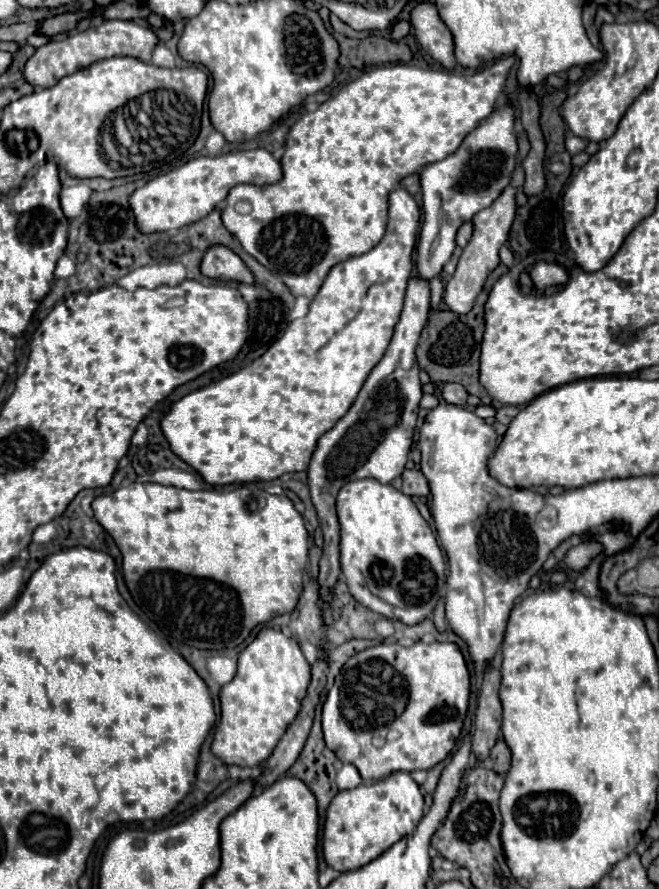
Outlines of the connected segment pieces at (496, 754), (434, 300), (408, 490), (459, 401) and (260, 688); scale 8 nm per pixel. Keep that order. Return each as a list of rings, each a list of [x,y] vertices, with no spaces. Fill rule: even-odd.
[[[498,739],[498,743],[492,747],[490,757],[492,757],[492,763],[494,763],[492,769],[498,775],[506,775],[508,769],[510,769],[510,749],[508,749],[508,745],[502,739]]]
[[[437,276],[430,281],[430,309],[437,309],[442,303],[445,290],[444,283],[442,282],[440,276]]]
[[[406,469],[402,473],[402,493],[406,495],[420,495],[420,497],[428,497],[430,495],[430,487],[428,481],[424,479],[420,469]]]
[[[444,383],[444,389],[442,389],[442,397],[446,403],[452,403],[452,405],[466,405],[466,389],[460,385],[460,383]]]
[[[264,627],[256,639],[242,651],[238,657],[238,671],[236,677],[226,683],[220,691],[220,705],[222,705],[222,715],[220,715],[220,725],[216,727],[214,741],[212,741],[212,753],[218,759],[224,759],[226,765],[240,765],[240,767],[256,767],[264,763],[274,747],[278,745],[280,737],[286,733],[288,725],[294,721],[300,701],[306,695],[310,683],[310,663],[302,655],[298,643],[292,637],[286,637],[284,633]]]

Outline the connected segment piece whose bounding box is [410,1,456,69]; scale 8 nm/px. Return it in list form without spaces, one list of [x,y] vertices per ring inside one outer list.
[[[430,1],[416,3],[416,7],[410,13],[410,23],[414,27],[420,47],[446,69],[454,69],[454,43],[450,39],[448,27],[436,11],[436,5]]]

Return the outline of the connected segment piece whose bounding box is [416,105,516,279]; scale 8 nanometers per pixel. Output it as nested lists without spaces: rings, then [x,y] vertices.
[[[504,105],[502,111],[494,111],[474,129],[458,147],[456,153],[448,155],[438,163],[430,163],[420,171],[422,183],[422,209],[424,223],[418,243],[418,273],[424,279],[432,279],[448,263],[456,243],[456,231],[462,223],[470,221],[474,213],[488,207],[504,185],[510,183],[510,175],[516,163],[516,137],[514,137],[514,109]]]

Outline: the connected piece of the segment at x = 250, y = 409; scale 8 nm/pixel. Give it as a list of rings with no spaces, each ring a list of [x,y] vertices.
[[[398,187],[390,193],[388,229],[384,239],[364,255],[350,257],[338,263],[328,273],[324,285],[314,297],[306,317],[290,323],[286,333],[270,345],[270,349],[258,357],[252,365],[205,386],[172,405],[162,419],[162,431],[170,443],[170,449],[192,465],[206,483],[230,485],[250,481],[274,481],[284,473],[306,471],[314,443],[320,435],[330,431],[342,415],[354,403],[366,375],[374,369],[374,363],[382,359],[394,327],[400,319],[406,285],[412,273],[412,253],[420,229],[420,207],[408,191]]]

